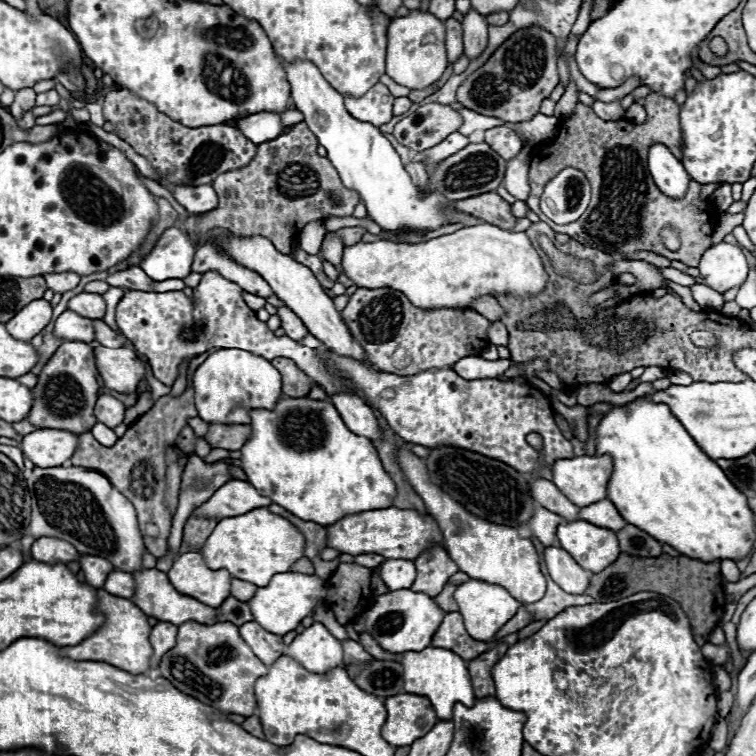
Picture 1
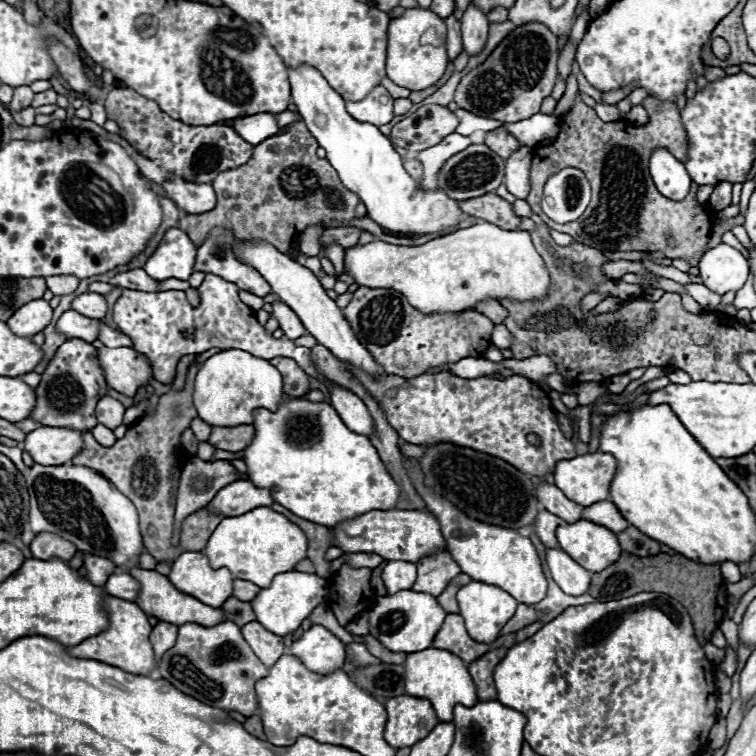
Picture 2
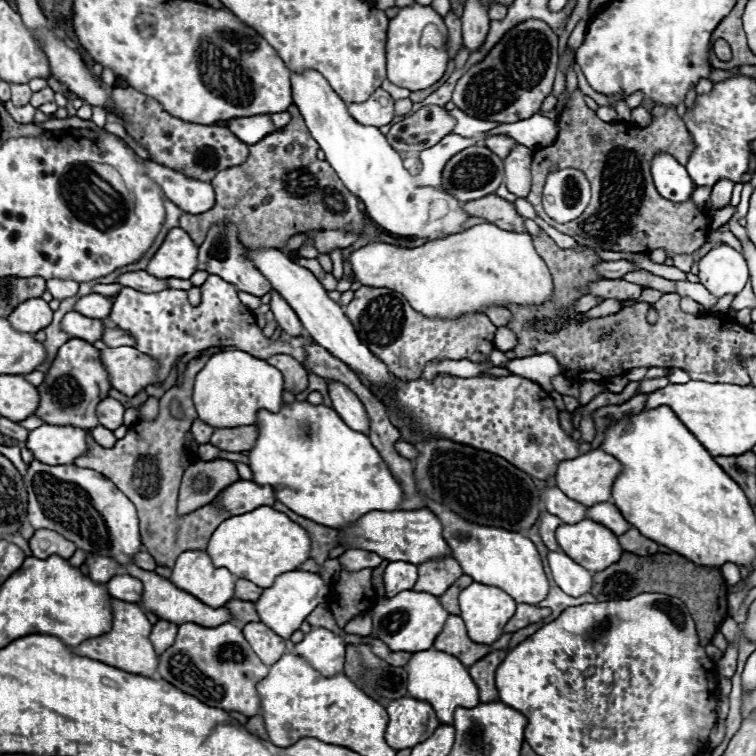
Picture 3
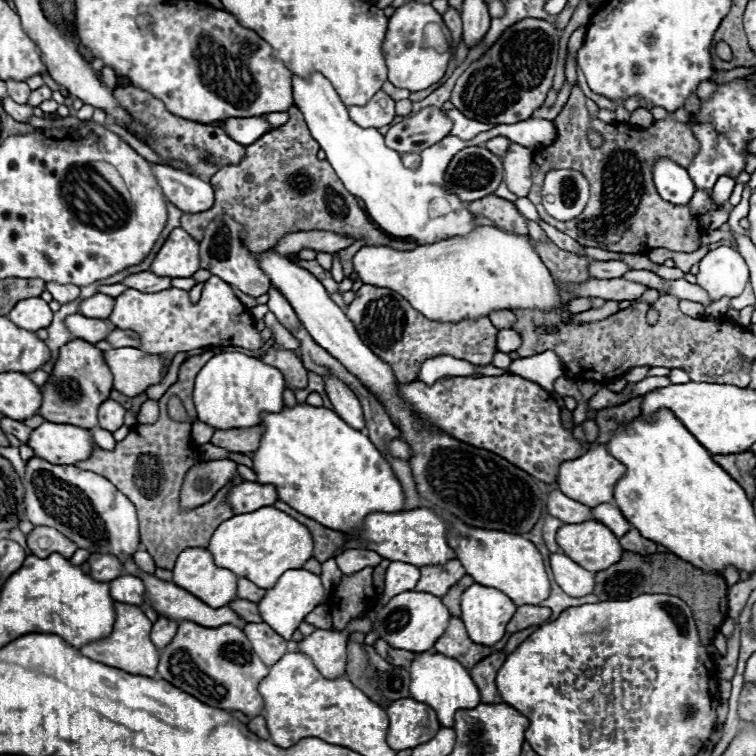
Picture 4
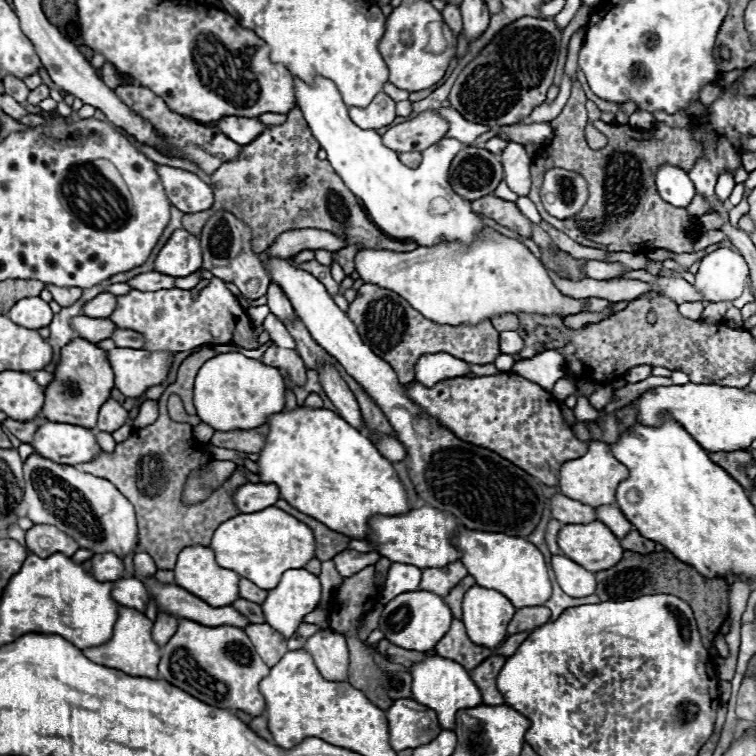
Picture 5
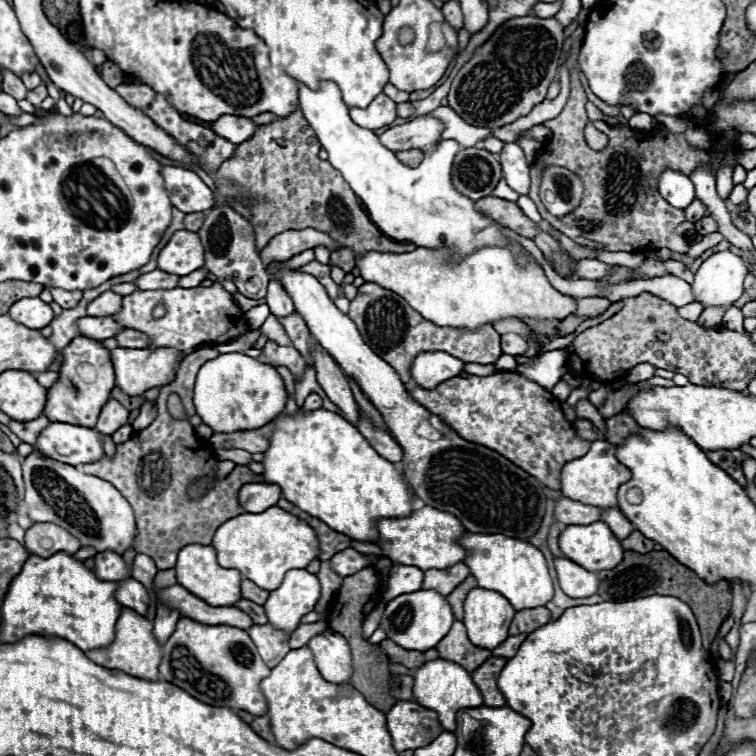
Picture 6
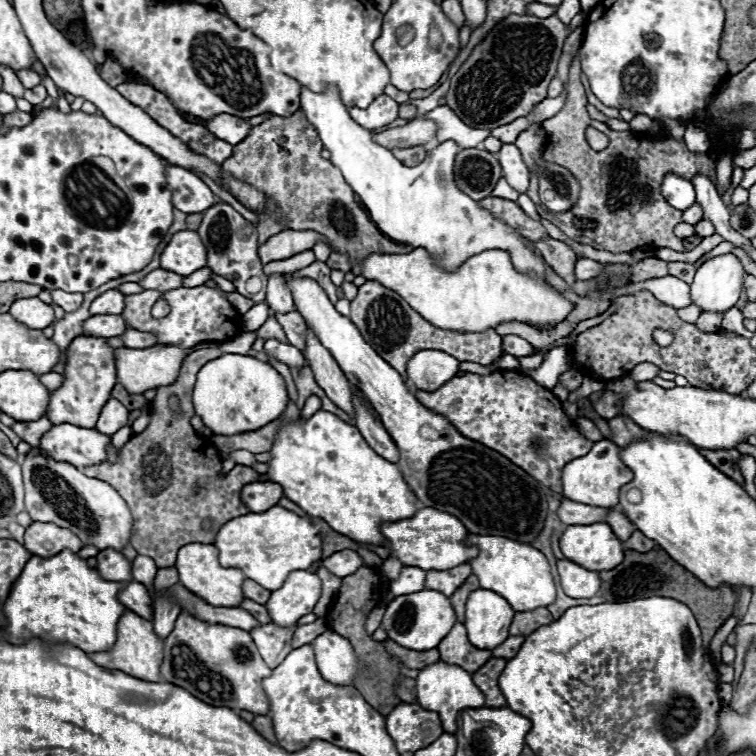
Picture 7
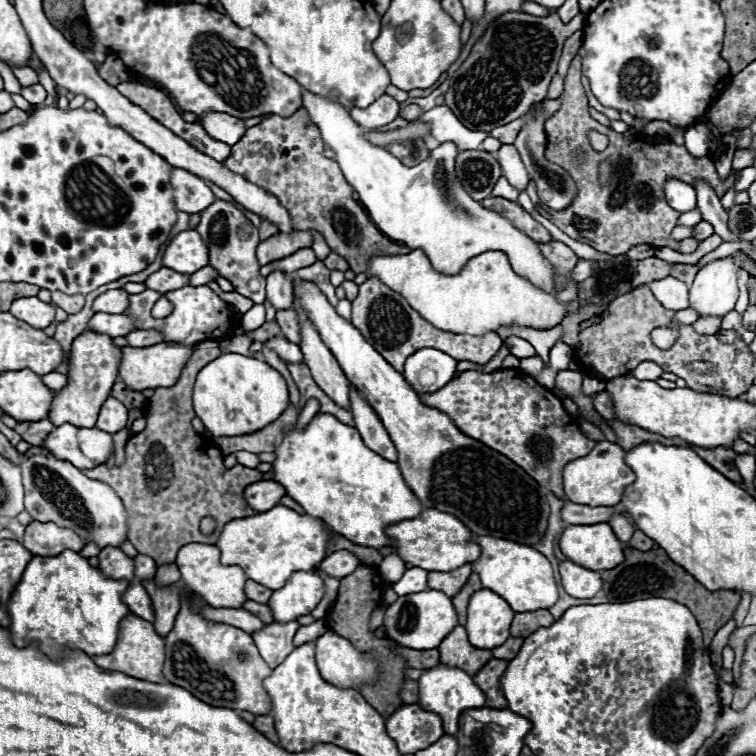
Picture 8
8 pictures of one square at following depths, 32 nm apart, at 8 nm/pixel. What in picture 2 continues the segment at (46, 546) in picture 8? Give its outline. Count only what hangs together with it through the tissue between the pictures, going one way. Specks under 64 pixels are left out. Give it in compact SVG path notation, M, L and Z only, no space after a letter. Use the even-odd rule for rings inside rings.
M50 532L36 534L34 540L30 542L30 550L32 550L32 556L38 560L50 560L52 556L60 556L60 559L66 562L72 559L77 552L72 542L58 538L56 534L50 534Z

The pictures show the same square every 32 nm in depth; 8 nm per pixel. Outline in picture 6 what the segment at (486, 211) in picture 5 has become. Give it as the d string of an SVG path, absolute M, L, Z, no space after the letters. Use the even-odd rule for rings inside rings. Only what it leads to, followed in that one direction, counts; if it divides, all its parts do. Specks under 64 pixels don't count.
M486 196L484 200L476 200L476 208L480 208L482 212L488 212L488 216L492 216L494 220L500 220L500 224L504 224L506 228L530 240L534 240L536 234L542 230L516 206L516 202L508 202L496 196Z

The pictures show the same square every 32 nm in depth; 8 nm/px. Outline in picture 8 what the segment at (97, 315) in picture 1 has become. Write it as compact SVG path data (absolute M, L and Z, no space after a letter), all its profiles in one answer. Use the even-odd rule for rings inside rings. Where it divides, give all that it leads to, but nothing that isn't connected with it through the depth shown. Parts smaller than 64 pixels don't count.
M122 288L108 290L94 302L94 312L124 312L128 308L128 292Z

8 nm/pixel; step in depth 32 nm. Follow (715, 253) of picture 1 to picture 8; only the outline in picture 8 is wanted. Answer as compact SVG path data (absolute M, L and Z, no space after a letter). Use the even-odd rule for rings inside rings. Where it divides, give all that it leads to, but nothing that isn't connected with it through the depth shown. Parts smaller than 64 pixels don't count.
M730 256L712 260L698 270L690 286L690 308L696 310L698 318L724 318L734 310L734 304L738 300L738 270L740 268L734 266Z

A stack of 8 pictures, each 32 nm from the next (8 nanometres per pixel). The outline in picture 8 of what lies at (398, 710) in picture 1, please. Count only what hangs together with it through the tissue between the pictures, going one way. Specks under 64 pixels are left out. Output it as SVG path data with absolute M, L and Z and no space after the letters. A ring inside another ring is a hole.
M418 704L400 706L388 720L386 728L390 738L396 740L402 754L414 754L428 748L444 736L442 720L438 714L420 708Z

